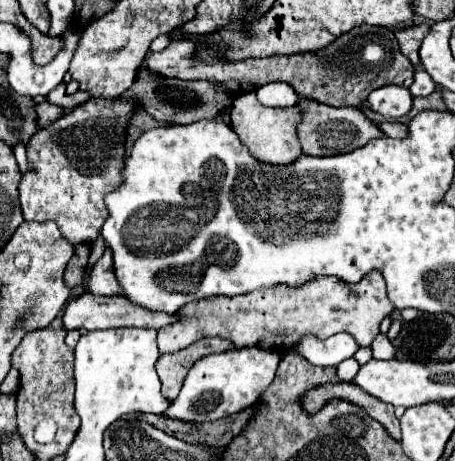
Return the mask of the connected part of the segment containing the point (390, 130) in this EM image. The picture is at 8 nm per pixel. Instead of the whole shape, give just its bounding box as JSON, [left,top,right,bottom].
[379,122,409,138]

